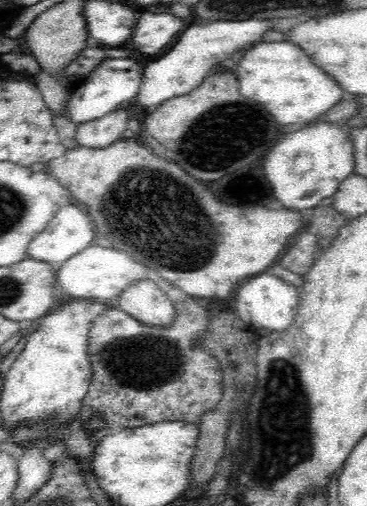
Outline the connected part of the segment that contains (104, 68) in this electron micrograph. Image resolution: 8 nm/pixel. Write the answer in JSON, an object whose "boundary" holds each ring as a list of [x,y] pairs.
{"boundary":[[[106,58],[97,65],[97,69],[91,71],[91,74],[81,84],[72,88],[69,101],[65,105],[67,118],[79,125],[115,111],[121,103],[125,103],[137,95],[137,91],[141,87],[142,73],[143,67],[139,67],[131,59]]]}

